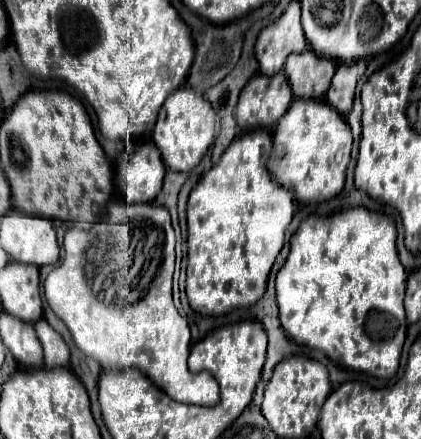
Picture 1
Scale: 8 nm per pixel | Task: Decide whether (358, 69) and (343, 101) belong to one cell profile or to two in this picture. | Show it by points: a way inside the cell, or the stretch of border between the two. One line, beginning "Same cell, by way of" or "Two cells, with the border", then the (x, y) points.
Same cell, by way of (345, 97)

